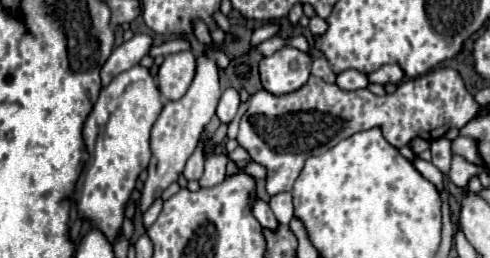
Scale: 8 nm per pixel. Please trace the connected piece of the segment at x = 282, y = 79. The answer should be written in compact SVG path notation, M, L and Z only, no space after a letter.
M284 47L260 61L260 79L268 93L286 95L300 89L310 77L312 59L294 47Z

